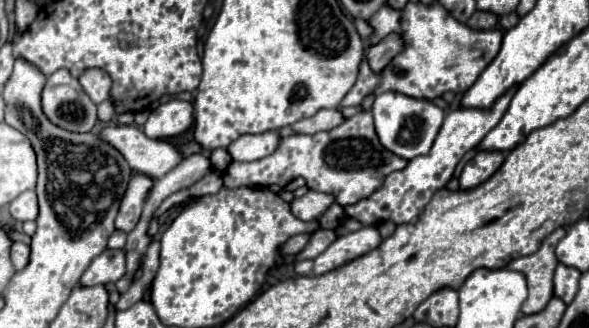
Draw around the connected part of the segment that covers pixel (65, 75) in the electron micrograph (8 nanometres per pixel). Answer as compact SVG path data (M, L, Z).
M67 69L47 77L41 107L53 125L67 131L87 133L97 121L97 105L83 93L83 87Z

